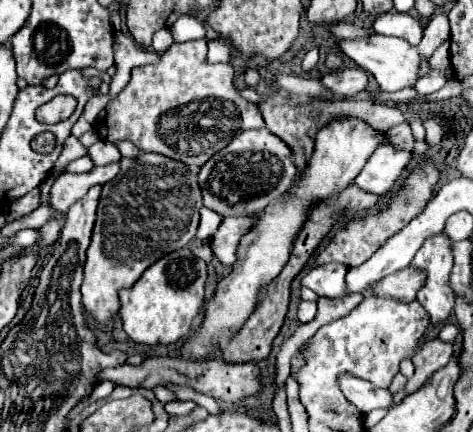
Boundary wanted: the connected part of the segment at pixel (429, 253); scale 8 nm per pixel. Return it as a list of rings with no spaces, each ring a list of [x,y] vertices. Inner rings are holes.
[[[444,232],[436,234],[436,238],[428,238],[428,242],[420,246],[412,266],[428,272],[428,282],[422,286],[418,302],[426,308],[434,324],[442,324],[454,308],[454,294],[448,286],[448,274],[452,272],[452,242],[444,238]]]

